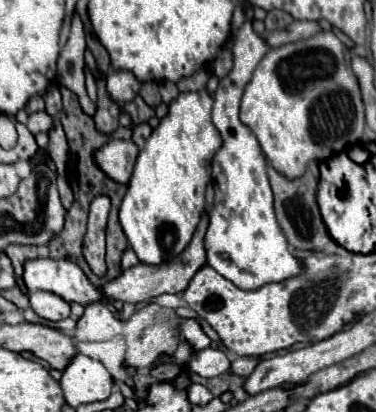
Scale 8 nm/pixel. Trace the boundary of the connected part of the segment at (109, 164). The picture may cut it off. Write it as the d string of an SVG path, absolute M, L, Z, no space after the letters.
M112 139L100 151L96 151L96 165L116 183L126 185L130 181L134 163L138 157L138 147L132 141Z

